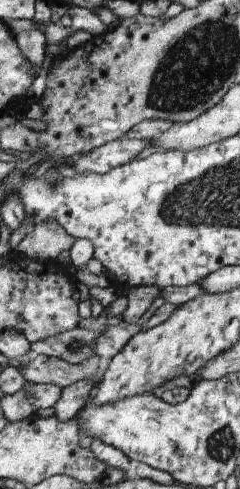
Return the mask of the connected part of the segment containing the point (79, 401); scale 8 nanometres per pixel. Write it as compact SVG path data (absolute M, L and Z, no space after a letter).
M81 380L70 386L64 387L61 397L53 406L54 416L60 422L77 418L80 411L86 406L88 397L95 384L89 380Z

